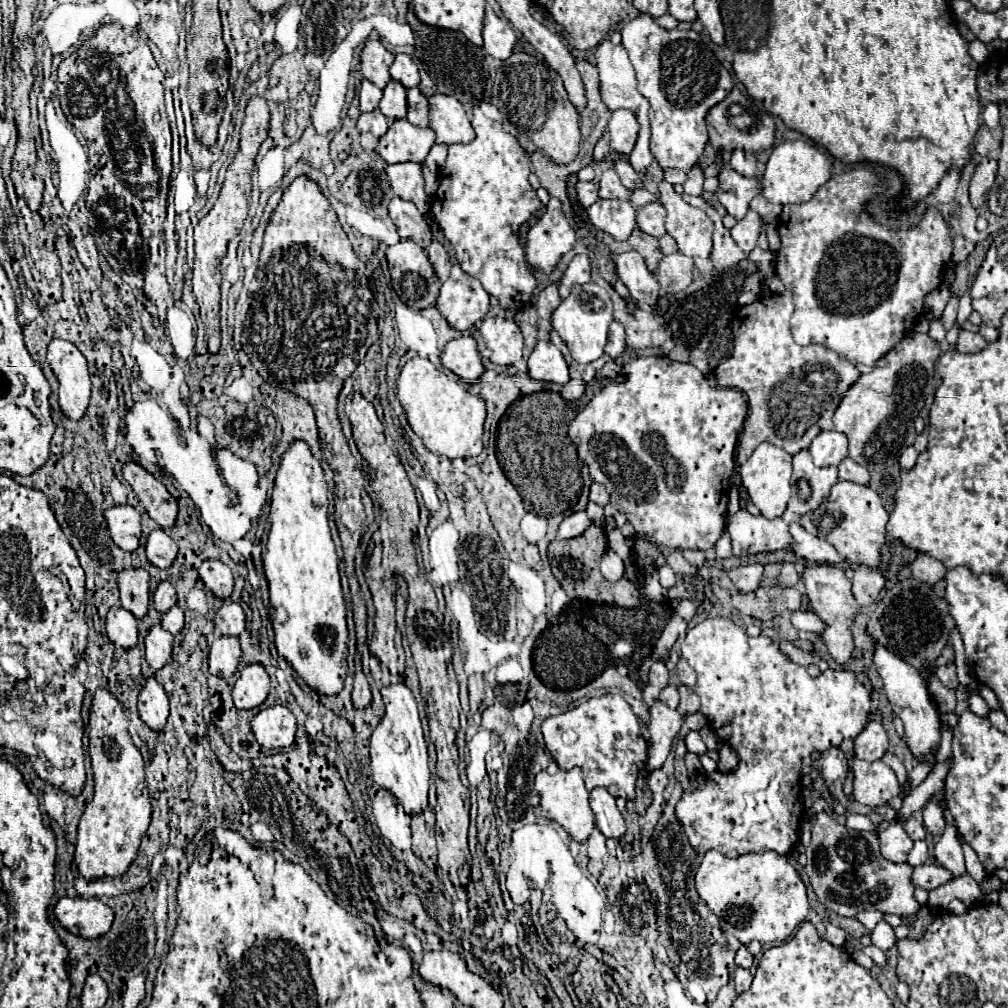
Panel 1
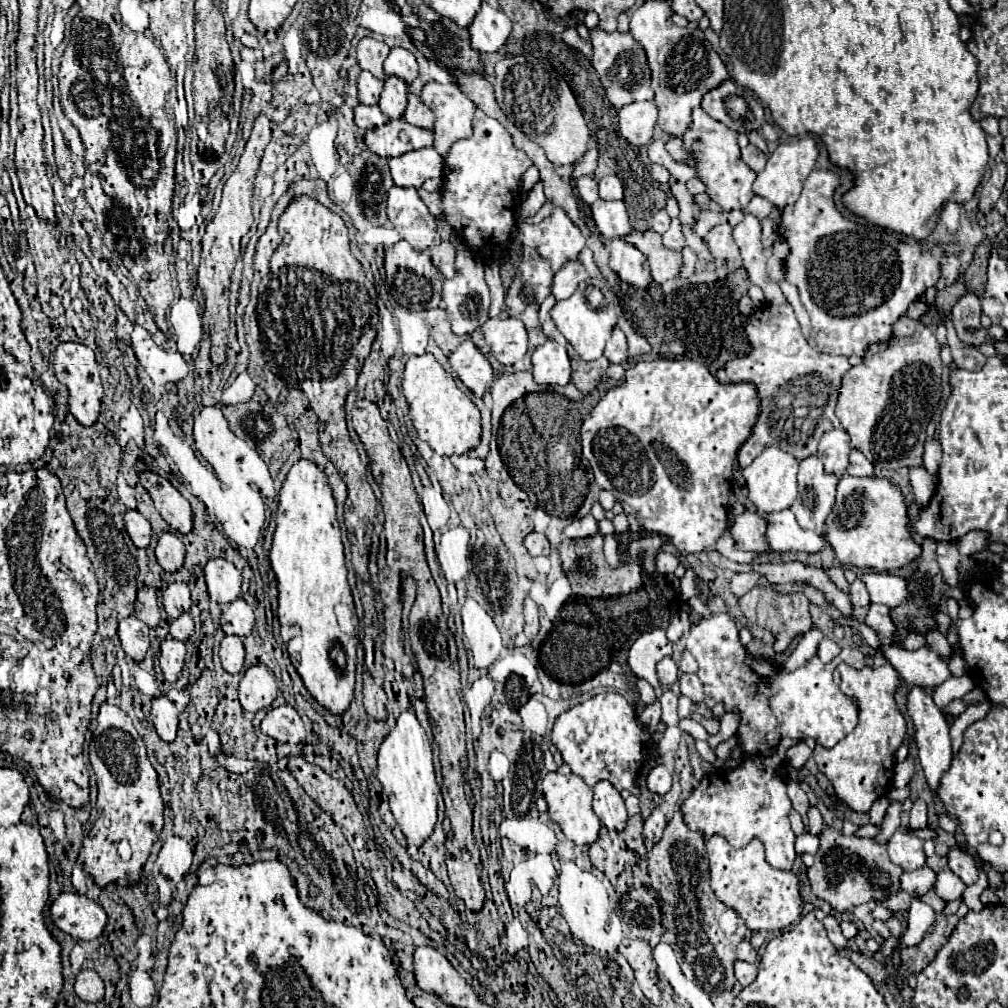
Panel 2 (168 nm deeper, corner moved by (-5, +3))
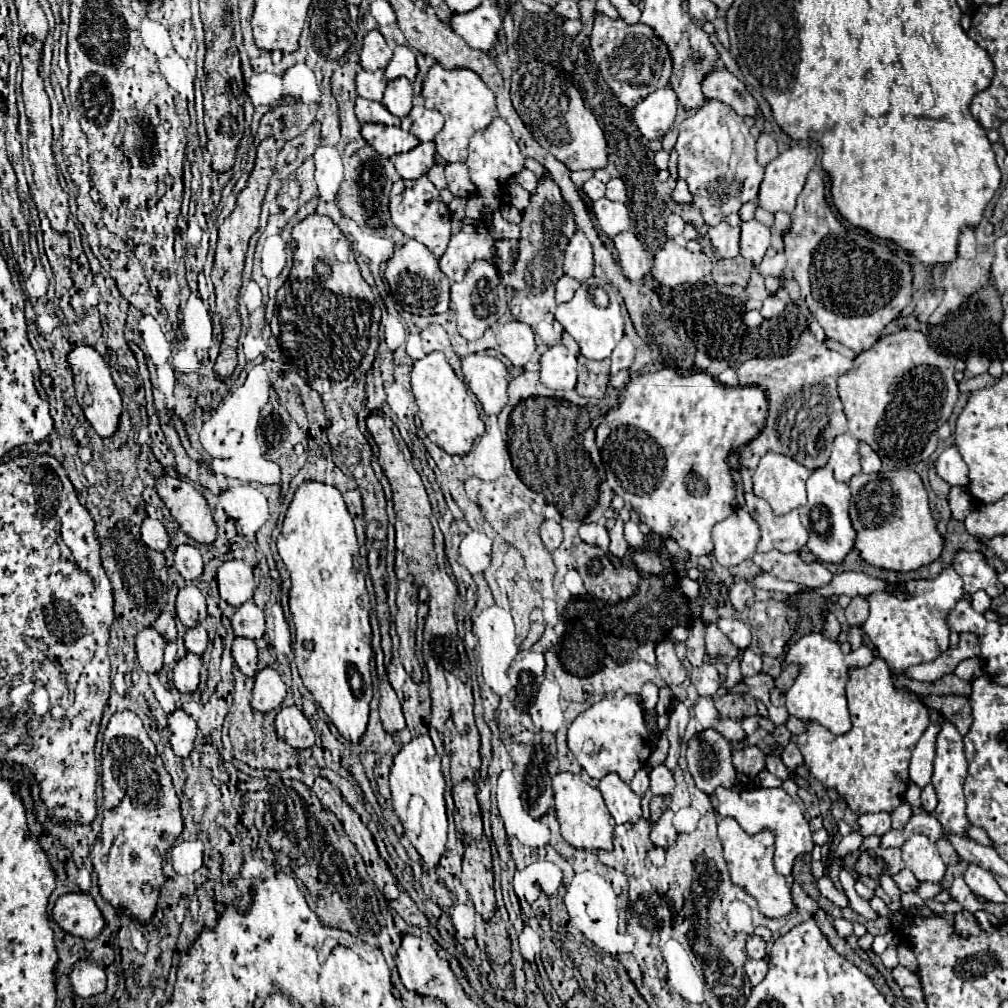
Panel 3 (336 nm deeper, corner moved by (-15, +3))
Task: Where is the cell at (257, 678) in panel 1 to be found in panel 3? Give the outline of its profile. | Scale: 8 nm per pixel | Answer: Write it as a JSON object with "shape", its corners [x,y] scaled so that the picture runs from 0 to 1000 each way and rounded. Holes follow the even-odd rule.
{"shape":[[[261,663],[259,667],[255,667],[249,700],[257,706],[269,706],[281,696],[281,692],[283,677],[279,675],[277,667],[273,667],[271,663]]]}

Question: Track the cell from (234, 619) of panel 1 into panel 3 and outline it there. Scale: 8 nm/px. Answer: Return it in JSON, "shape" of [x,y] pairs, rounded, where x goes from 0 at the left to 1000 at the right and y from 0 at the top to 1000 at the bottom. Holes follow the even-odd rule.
{"shape":[[[243,597],[237,601],[229,613],[229,621],[233,625],[233,631],[241,633],[259,633],[263,629],[263,611],[261,605],[251,597]]]}

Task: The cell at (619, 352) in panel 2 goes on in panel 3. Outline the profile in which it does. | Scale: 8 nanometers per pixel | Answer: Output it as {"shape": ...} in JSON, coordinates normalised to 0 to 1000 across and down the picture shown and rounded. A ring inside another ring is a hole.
{"shape":[[[618,333],[618,337],[610,343],[608,351],[606,351],[606,371],[612,371],[618,365],[624,365],[628,361],[630,355],[630,345],[626,341],[626,337],[622,333]]]}

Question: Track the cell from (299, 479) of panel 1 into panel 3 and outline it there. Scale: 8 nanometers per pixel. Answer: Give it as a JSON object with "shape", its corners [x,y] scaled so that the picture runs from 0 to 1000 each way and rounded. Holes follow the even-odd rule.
{"shape":[[[303,476],[285,506],[275,548],[289,571],[287,603],[293,617],[293,657],[301,679],[334,724],[354,736],[366,714],[368,621],[366,589],[356,565],[350,514],[338,488],[322,478]]]}

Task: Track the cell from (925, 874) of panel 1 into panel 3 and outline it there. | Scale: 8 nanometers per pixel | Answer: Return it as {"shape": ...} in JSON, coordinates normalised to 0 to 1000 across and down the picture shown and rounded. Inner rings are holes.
{"shape":[[[896,861],[896,865],[892,865],[892,869],[886,869],[888,877],[894,881],[894,885],[906,885],[908,881],[912,881],[912,873],[908,871],[908,867],[900,861]]]}

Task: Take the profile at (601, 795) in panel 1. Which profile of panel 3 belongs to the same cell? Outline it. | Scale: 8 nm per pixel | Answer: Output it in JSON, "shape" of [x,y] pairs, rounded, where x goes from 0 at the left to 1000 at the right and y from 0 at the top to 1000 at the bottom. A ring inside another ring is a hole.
{"shape":[[[602,768],[594,776],[594,784],[612,817],[632,815],[636,812],[636,792],[612,768]]]}

